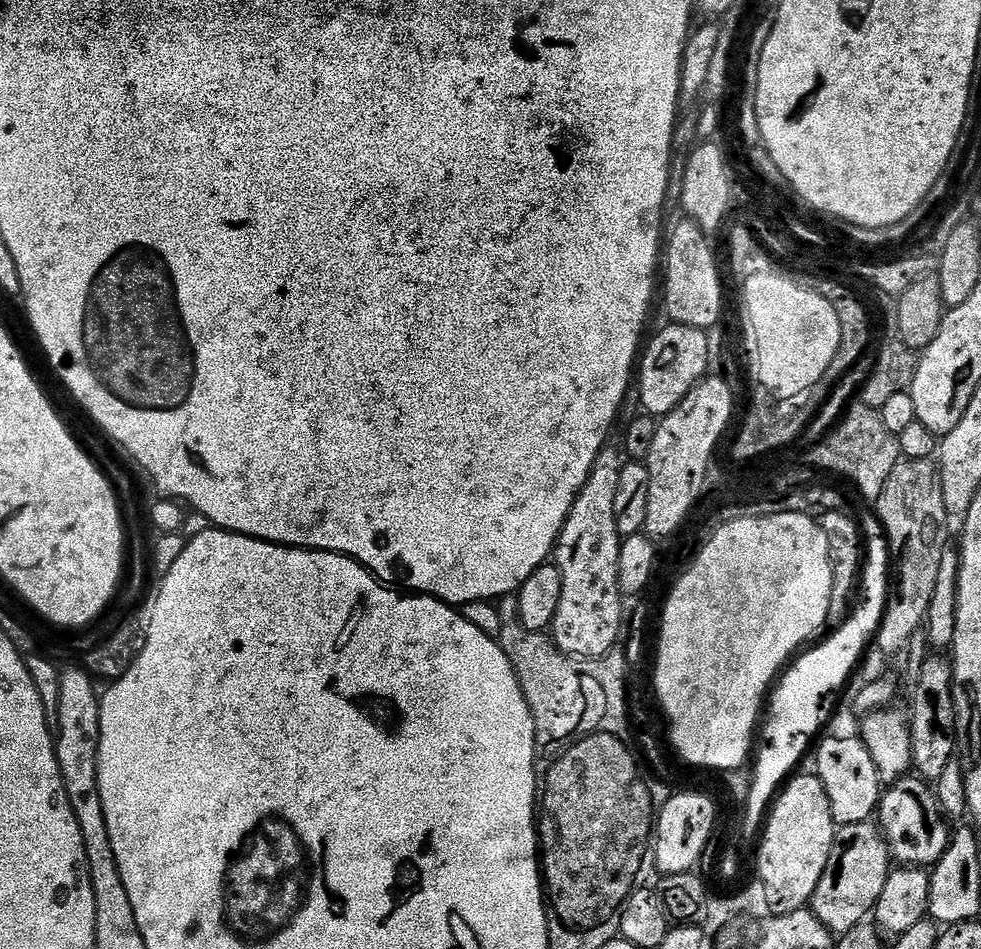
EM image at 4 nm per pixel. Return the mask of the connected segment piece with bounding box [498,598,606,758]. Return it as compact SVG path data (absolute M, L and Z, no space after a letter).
M504 598L499 601L500 617L504 625L498 643L506 658L510 658L514 674L524 691L526 702L532 711L536 727L536 750L541 757L555 758L565 748L576 743L581 736L597 731L606 710L602 687L593 679L572 668L567 656L560 660L563 652L552 643L544 632L524 629L517 619L517 601Z

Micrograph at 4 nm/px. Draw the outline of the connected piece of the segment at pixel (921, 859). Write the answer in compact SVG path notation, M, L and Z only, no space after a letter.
M912 774L891 781L883 789L878 827L884 833L884 841L888 844L893 861L900 866L931 869L942 858L950 839L950 824L940 810L935 791Z

